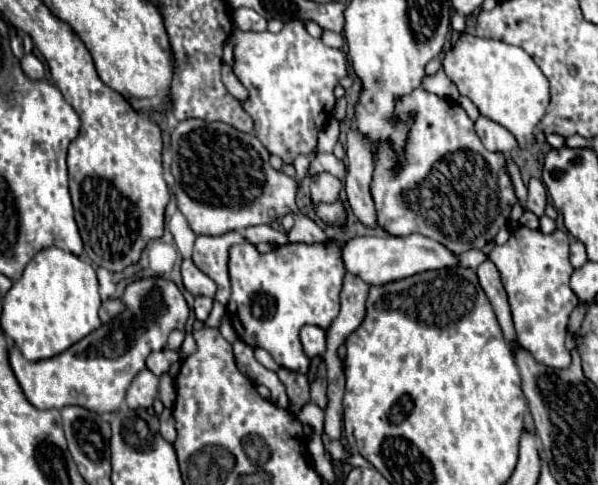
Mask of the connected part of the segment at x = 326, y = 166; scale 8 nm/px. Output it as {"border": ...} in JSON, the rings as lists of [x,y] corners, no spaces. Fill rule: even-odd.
{"border":[[[317,154],[309,166],[309,174],[319,174],[319,172],[331,172],[339,180],[343,180],[347,170],[345,170],[343,160],[335,158],[335,154]]]}

